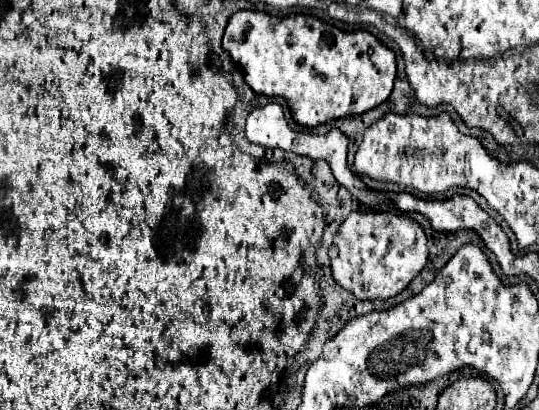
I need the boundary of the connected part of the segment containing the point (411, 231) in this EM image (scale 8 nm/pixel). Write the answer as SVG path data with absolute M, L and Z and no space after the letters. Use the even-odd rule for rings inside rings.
M391 211L351 213L329 249L333 279L361 301L385 301L399 295L425 267L427 257L429 249L423 229L411 217Z

